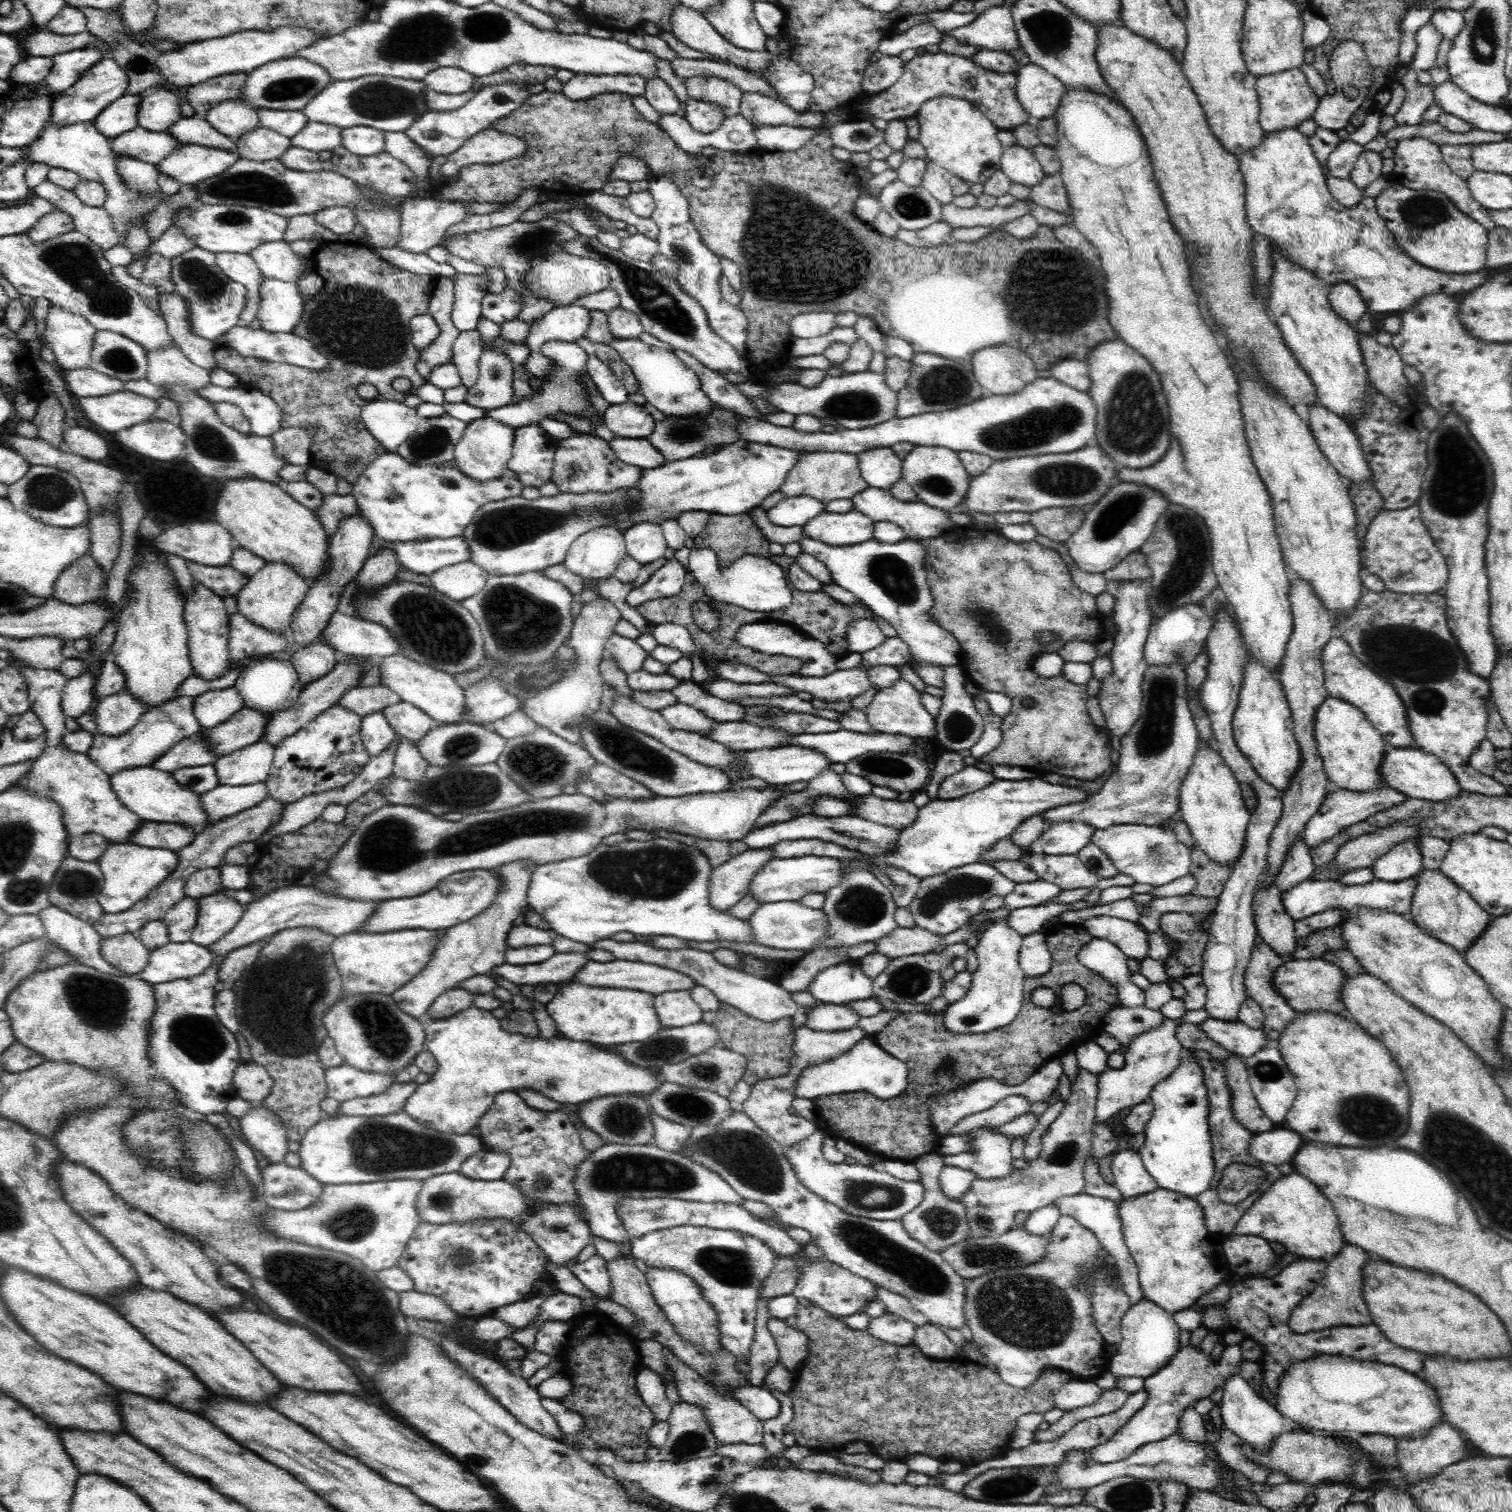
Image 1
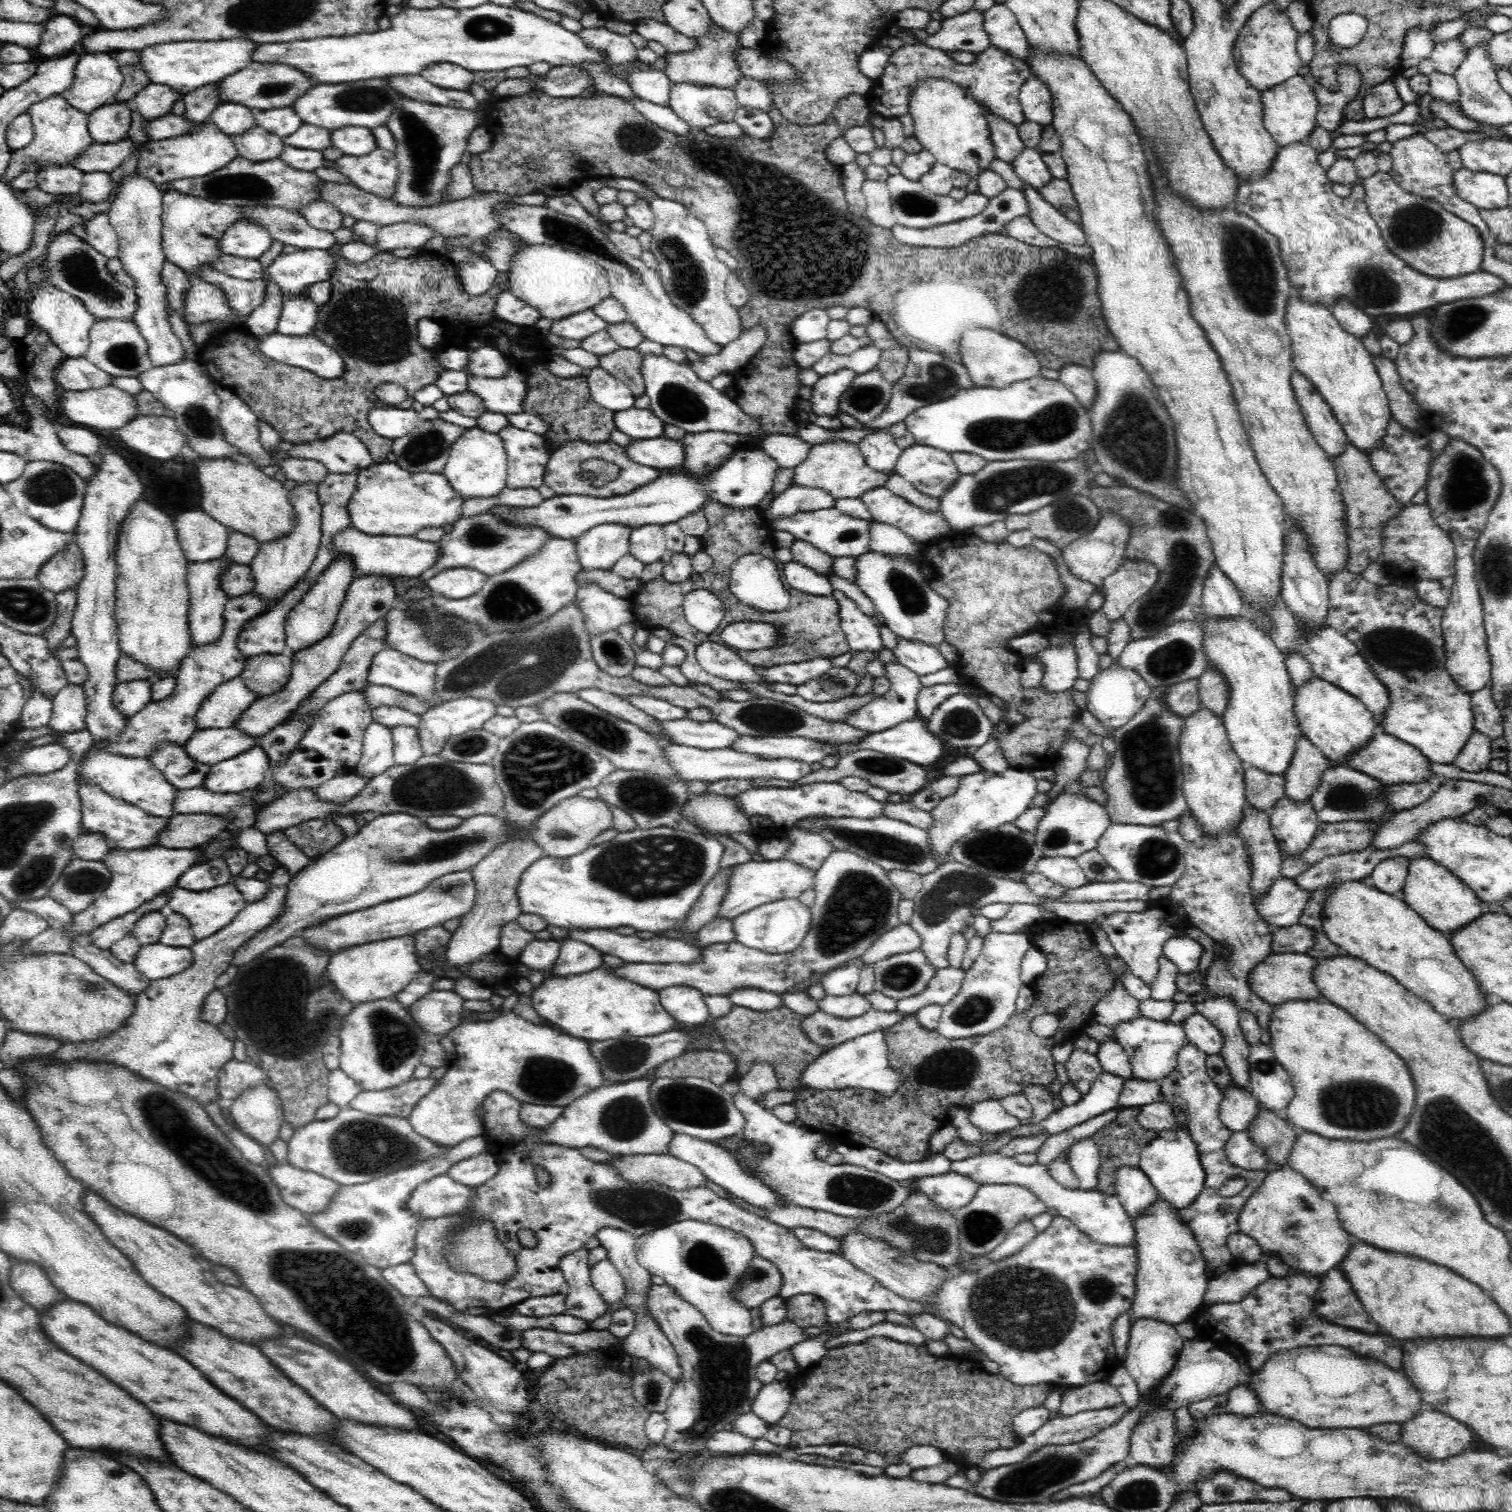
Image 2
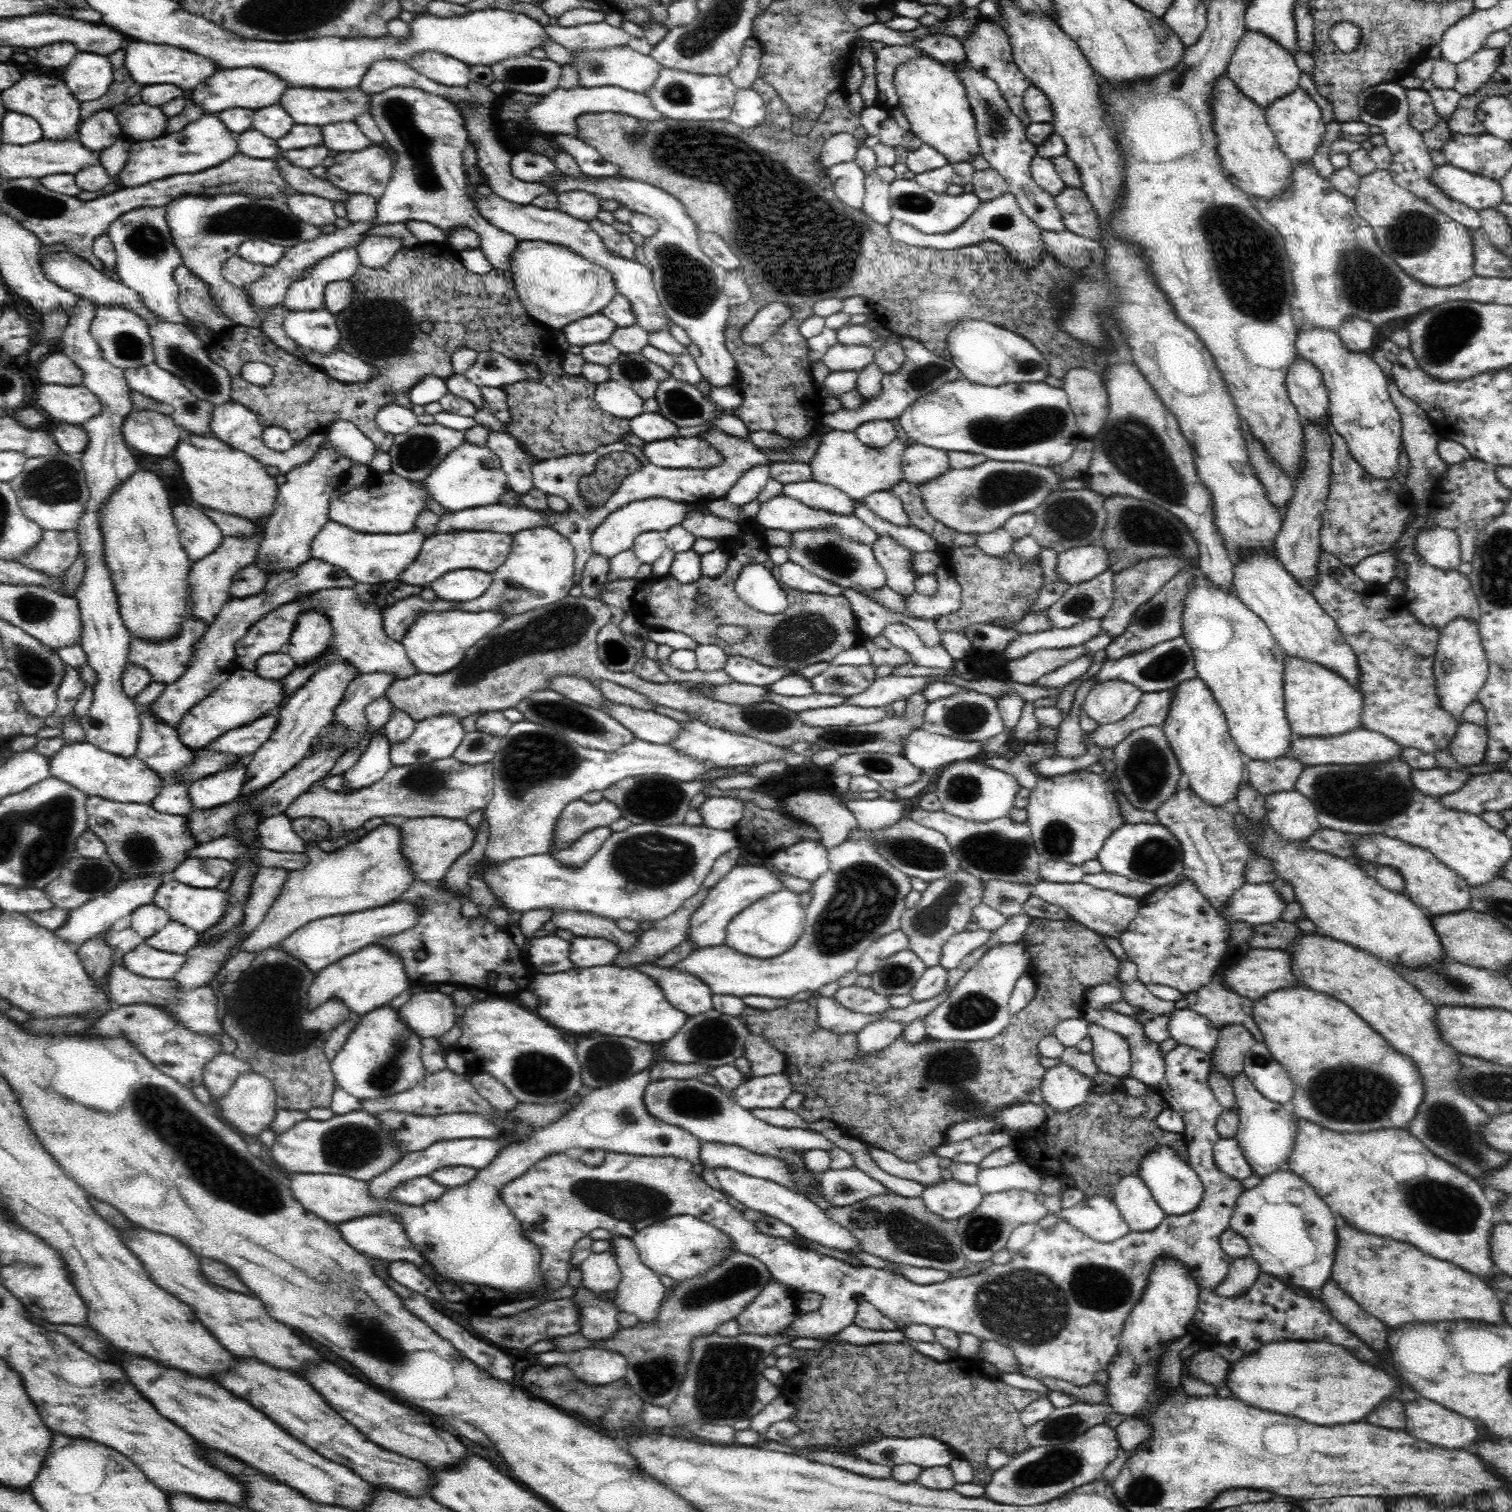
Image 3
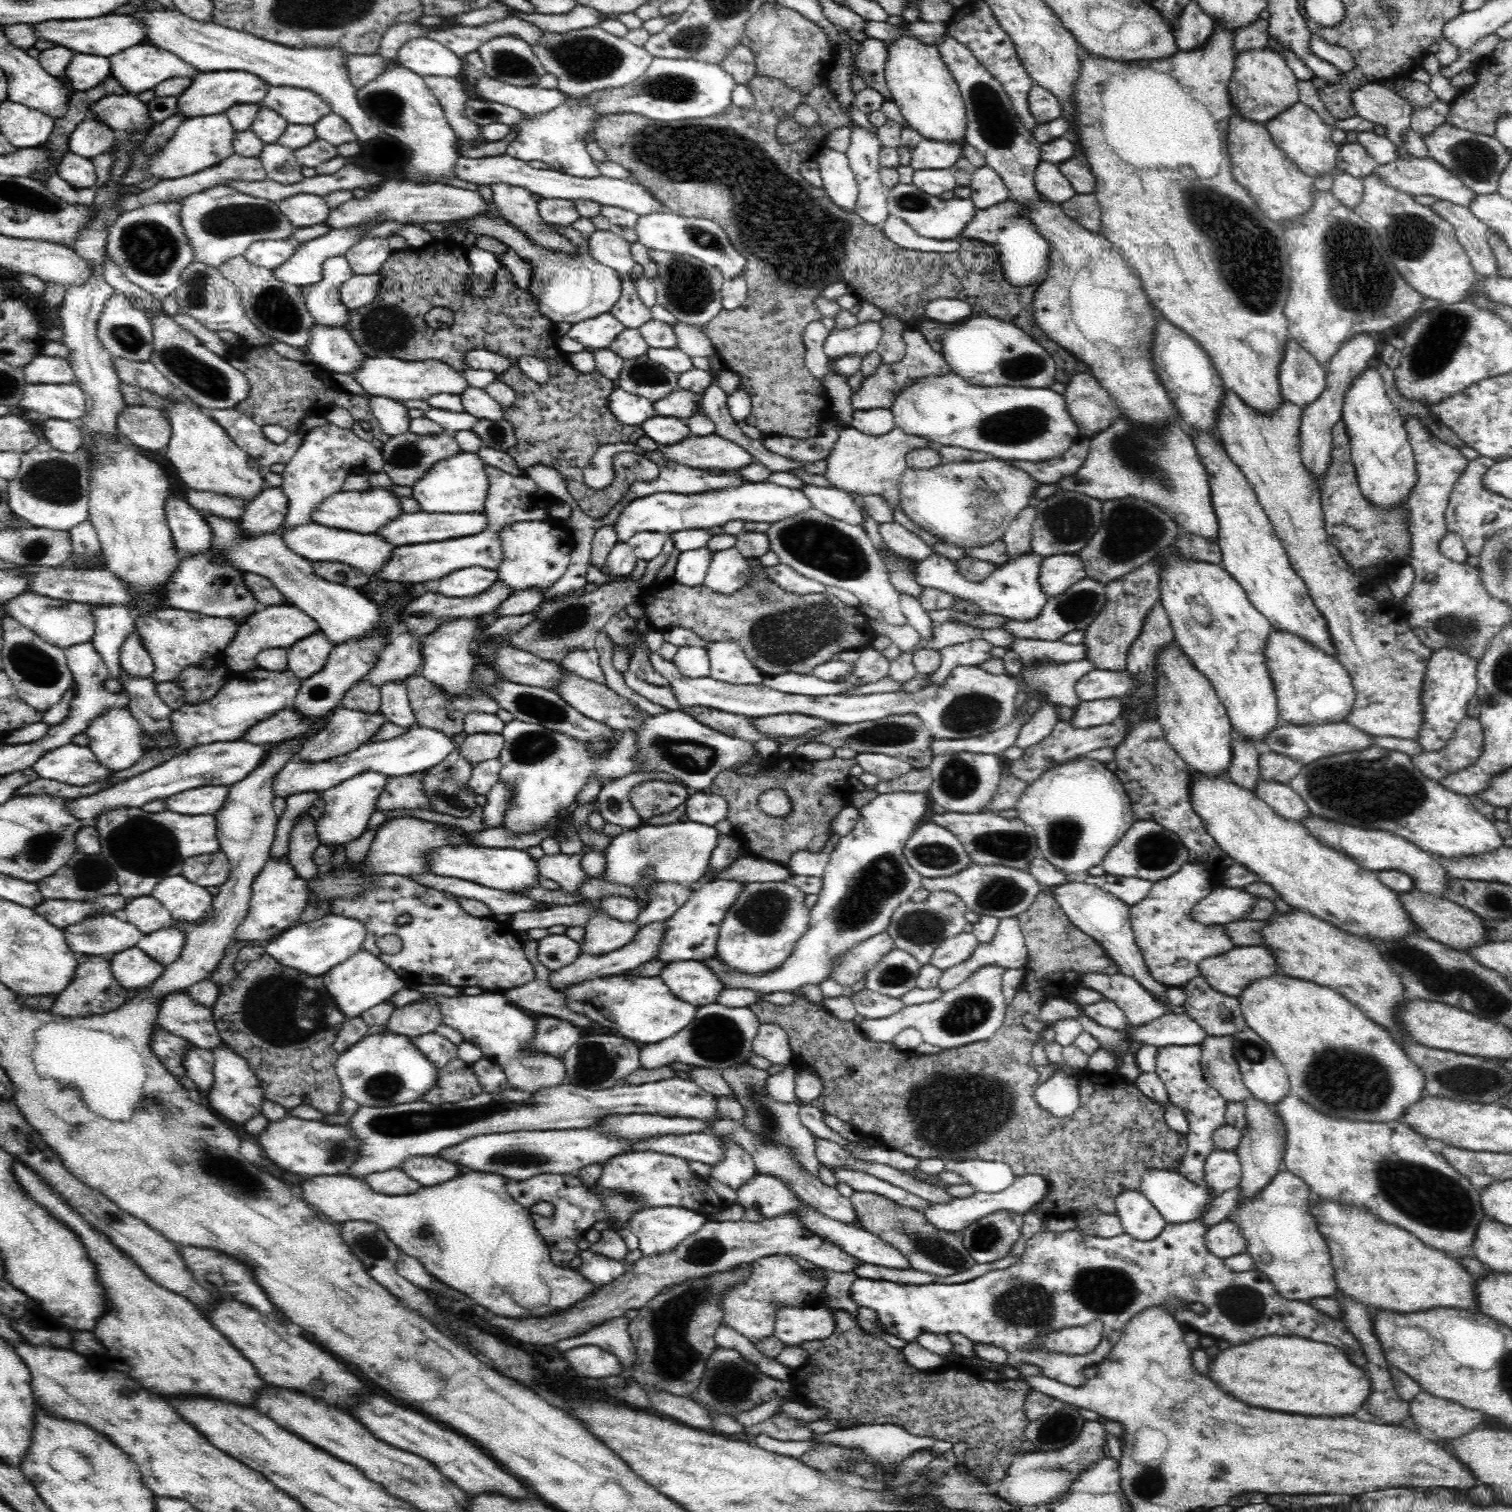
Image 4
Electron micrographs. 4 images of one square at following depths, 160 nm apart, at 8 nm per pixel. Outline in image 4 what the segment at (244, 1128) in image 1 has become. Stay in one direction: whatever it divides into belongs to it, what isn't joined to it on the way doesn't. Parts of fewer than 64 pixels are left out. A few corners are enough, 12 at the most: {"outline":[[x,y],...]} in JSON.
{"outline":[[226,1044],[206,1100],[224,1118],[262,1115],[264,1091],[248,1061]]}

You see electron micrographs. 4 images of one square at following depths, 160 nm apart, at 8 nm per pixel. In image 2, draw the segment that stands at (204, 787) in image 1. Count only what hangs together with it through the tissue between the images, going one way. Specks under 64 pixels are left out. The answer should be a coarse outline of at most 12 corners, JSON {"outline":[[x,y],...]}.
{"outline":[[162,743],[149,758],[178,791],[200,788],[211,766],[182,745]]}

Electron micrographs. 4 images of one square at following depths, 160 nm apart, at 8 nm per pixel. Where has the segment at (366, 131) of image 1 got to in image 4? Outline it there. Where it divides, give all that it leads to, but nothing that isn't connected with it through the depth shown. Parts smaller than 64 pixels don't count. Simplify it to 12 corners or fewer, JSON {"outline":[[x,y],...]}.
{"outline":[[330,113],[313,125],[334,147],[360,142],[348,121]]}

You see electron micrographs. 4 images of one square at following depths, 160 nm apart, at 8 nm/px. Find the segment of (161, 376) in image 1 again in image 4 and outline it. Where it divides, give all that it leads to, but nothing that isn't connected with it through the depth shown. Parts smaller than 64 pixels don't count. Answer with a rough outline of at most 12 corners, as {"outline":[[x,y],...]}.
{"outline":[[180,203],[122,213],[107,254],[160,304],[193,261]]}

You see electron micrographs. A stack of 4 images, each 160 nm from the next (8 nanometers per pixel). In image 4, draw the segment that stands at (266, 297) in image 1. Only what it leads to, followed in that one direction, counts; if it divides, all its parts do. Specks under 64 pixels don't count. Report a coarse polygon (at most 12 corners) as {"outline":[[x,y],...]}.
{"outline":[[312,322],[304,351],[331,374],[367,358],[342,326]]}

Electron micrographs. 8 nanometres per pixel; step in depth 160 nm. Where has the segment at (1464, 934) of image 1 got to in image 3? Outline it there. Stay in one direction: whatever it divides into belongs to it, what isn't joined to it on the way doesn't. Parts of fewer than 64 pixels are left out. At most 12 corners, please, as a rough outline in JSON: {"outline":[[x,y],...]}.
{"outline":[[1368,835],[1353,858],[1400,872],[1430,918],[1471,908],[1469,885],[1428,850]]}

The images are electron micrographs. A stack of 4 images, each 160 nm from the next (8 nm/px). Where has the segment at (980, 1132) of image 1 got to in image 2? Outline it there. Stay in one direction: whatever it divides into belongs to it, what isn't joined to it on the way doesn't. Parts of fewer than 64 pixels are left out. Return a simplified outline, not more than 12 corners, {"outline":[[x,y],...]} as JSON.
{"outline":[[999,1151],[951,1162],[978,1184],[1025,1186],[1109,1247],[1134,1241],[1114,1194],[1068,1190]]}

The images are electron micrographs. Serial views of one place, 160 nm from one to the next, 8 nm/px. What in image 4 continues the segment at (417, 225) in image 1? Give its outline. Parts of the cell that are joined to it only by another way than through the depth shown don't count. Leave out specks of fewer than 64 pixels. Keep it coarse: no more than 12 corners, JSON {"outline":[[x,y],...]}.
{"outline":[[364,236],[345,257],[355,275],[379,272],[392,253],[386,238]]}

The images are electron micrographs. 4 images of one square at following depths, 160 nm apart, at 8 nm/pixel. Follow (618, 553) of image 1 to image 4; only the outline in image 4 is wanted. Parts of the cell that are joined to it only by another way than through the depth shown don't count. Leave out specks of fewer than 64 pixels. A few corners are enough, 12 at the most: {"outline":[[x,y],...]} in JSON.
{"outline":[[767,481],[626,504],[616,543],[639,532],[776,524],[810,508]]}

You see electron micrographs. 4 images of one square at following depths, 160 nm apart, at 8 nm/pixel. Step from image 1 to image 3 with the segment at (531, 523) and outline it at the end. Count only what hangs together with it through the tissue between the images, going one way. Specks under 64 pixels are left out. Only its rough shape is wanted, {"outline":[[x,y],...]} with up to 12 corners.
{"outline":[[454,530],[428,537],[400,575],[426,586],[450,570],[492,573],[513,535]]}

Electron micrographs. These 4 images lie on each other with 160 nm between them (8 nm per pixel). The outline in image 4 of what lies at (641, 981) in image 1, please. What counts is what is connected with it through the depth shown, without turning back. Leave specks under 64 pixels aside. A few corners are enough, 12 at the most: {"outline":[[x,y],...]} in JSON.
{"outline":[[880,793],[829,853],[779,968],[702,962],[722,988],[793,993],[887,930],[922,877],[902,857],[926,793]]}

